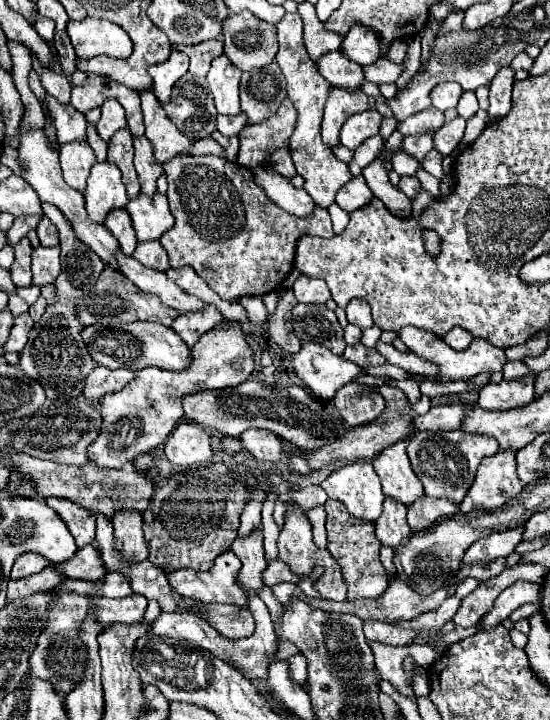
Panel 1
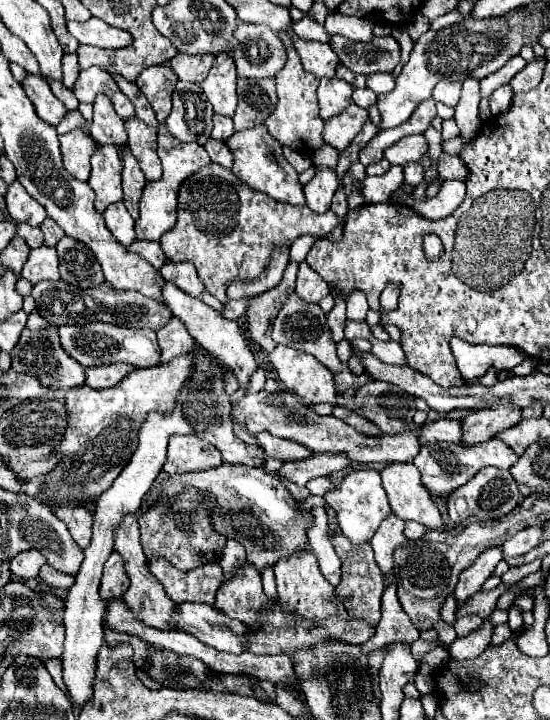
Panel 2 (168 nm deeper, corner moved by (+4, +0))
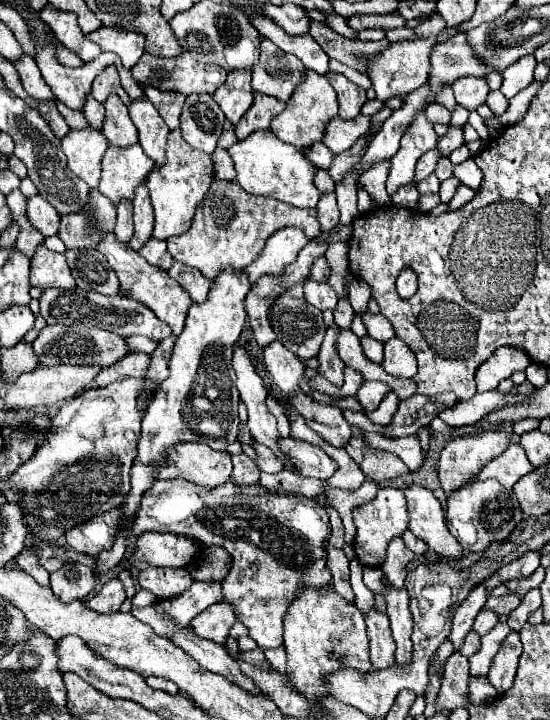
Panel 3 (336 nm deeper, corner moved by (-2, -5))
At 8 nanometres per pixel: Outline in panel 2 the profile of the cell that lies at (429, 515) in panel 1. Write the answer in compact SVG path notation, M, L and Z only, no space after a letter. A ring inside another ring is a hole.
M406 521L406 527L404 527L404 537L406 539L420 539L424 535L426 527L422 527L420 523L416 521Z

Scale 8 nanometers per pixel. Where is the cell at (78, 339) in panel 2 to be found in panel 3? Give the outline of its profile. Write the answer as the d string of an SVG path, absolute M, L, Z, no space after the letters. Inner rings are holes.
M46 326L40 336L34 340L34 352L40 356L42 366L60 366L60 364L72 364L72 366L102 366L108 368L116 362L120 362L124 356L132 354L126 340L114 332L102 330L102 328L84 328L84 326Z

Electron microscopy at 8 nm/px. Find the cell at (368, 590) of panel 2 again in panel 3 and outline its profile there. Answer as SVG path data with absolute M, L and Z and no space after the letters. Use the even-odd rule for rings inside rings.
M376 606L364 614L366 632L370 640L370 660L374 668L388 668L392 666L394 654L394 640L390 636L390 620L386 612L380 612Z

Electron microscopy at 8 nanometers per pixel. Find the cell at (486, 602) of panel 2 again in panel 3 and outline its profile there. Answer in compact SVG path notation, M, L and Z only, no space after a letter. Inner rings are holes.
M484 608L484 610L480 610L480 614L478 614L476 620L474 620L474 630L476 630L480 636L484 636L484 634L488 634L488 632L496 626L496 622L498 622L496 612Z

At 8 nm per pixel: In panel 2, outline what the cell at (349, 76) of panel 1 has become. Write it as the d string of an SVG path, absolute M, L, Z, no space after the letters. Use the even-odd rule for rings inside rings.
M292 33L292 43L308 73L314 73L320 79L336 75L336 67L340 65L340 61L328 43L304 41L296 33Z

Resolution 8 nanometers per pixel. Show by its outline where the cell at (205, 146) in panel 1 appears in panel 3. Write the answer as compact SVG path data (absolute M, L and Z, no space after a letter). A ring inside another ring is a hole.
M178 128L172 130L170 136L168 136L166 158L168 158L168 162L164 164L164 168L158 168L156 172L150 172L148 178L146 178L146 186L150 190L154 218L156 218L152 238L156 238L156 240L166 240L170 236L184 234L190 228L194 208L202 200L202 196L208 192L210 182L214 180L214 168L212 168L210 154L192 148L182 138Z

